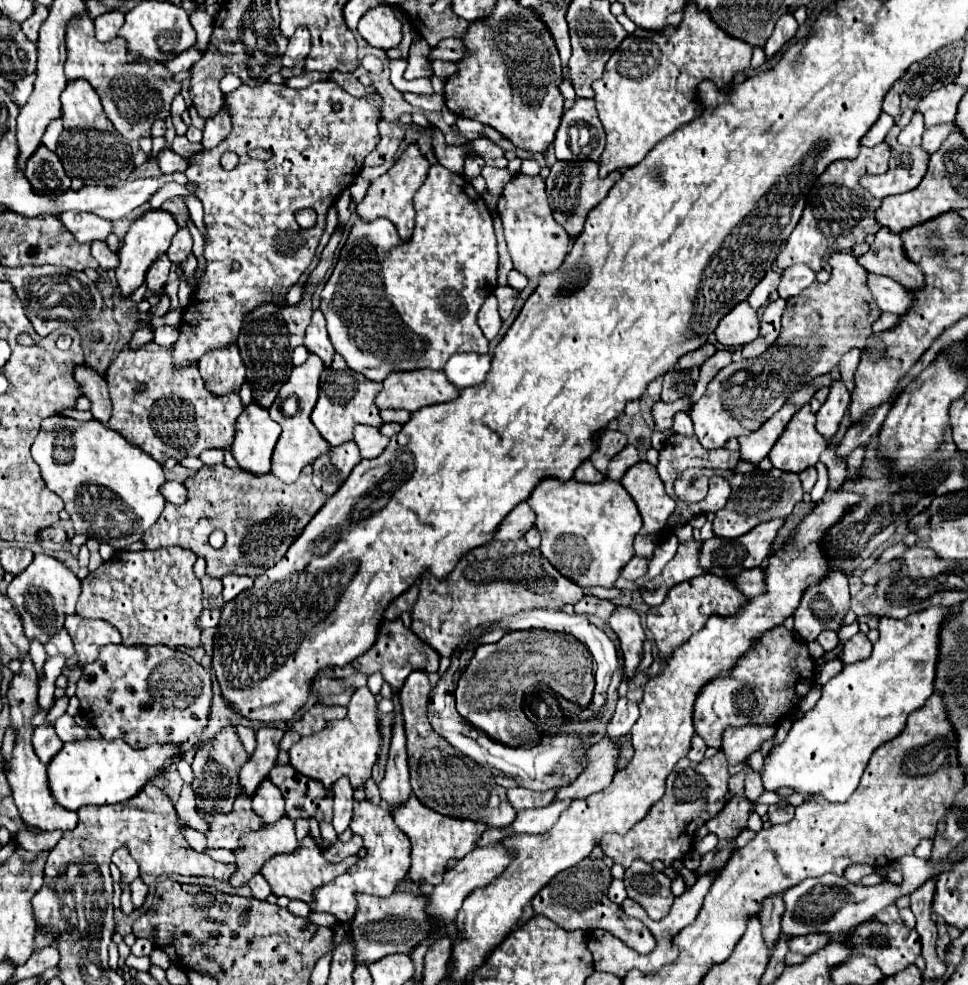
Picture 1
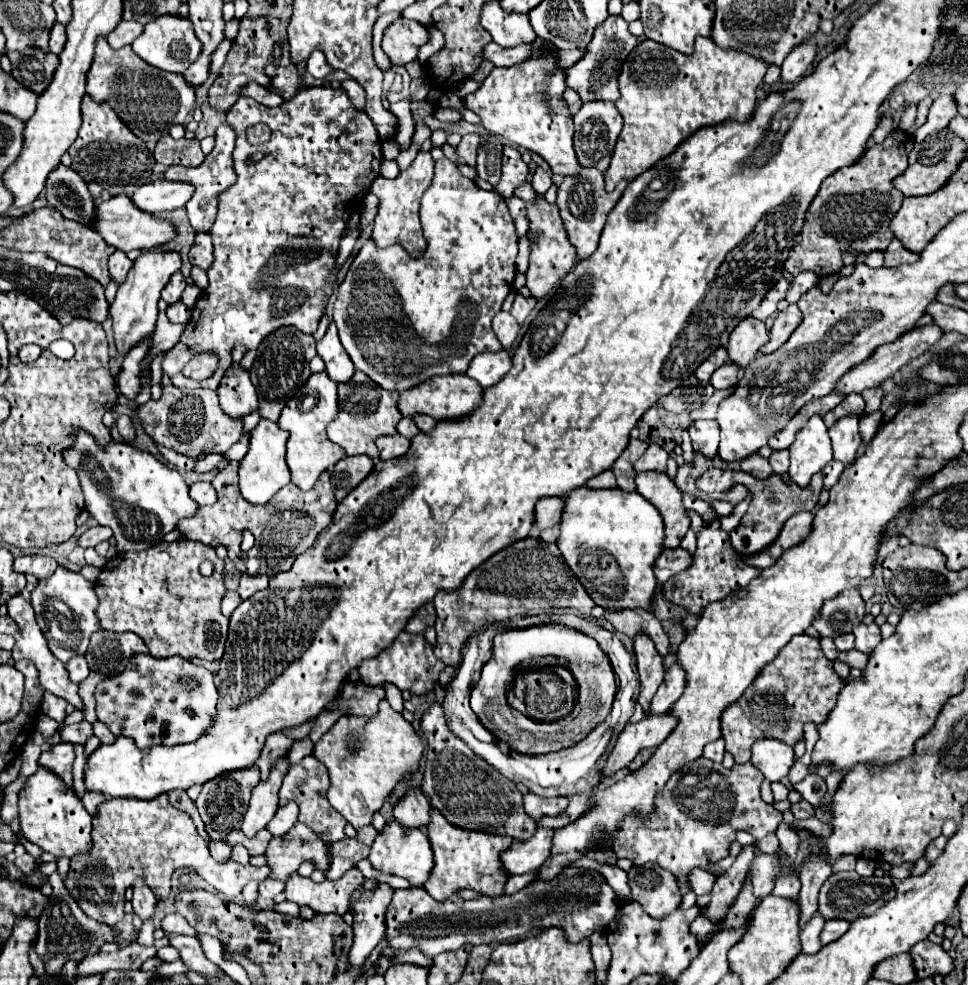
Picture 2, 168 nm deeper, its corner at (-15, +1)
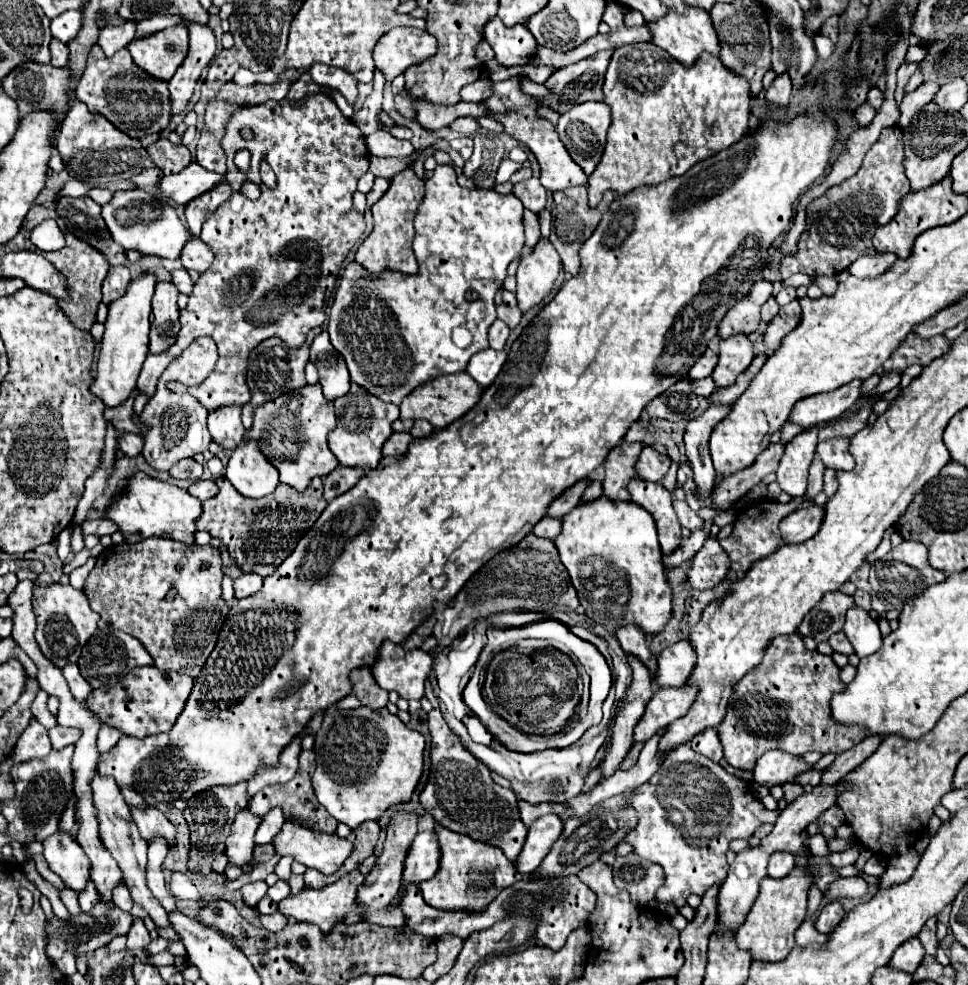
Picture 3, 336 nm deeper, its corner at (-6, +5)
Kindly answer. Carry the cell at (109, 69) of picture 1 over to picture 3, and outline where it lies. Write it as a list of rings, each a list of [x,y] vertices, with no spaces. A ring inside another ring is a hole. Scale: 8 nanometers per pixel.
[[[95,44],[87,58],[87,68],[75,90],[77,100],[87,104],[89,112],[105,116],[115,128],[131,138],[143,138],[149,134],[159,134],[169,126],[169,90],[163,80],[151,80],[139,66],[131,60],[127,48],[119,50],[115,56],[103,56],[103,50]]]

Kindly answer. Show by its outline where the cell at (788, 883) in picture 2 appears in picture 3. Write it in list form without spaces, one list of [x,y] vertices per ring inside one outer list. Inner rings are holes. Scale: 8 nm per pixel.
[[[775,852],[771,854],[769,866],[767,866],[767,874],[771,878],[783,878],[791,872],[791,868],[795,866],[795,858],[789,852]]]

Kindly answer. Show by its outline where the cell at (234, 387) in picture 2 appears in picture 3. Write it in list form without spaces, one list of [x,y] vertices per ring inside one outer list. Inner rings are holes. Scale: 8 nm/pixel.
[[[219,408],[209,414],[207,430],[211,440],[223,450],[233,450],[241,444],[245,428],[241,424],[241,408]]]

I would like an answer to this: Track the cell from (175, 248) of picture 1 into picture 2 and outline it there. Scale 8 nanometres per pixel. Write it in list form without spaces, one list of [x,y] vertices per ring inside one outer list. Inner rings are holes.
[[[198,232],[196,234],[196,240],[194,240],[188,256],[190,256],[192,266],[198,266],[202,270],[206,270],[212,264],[212,260],[214,260],[214,256],[212,256],[212,238],[210,238],[208,232]]]

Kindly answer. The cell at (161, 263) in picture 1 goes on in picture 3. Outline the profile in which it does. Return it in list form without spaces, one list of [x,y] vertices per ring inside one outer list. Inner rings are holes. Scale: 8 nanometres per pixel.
[[[159,282],[153,296],[153,326],[151,326],[151,354],[167,352],[175,342],[181,330],[179,324],[179,290],[171,282]]]

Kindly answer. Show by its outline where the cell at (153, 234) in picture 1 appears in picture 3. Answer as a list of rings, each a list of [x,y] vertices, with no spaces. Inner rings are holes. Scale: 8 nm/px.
[[[141,274],[141,278],[129,284],[127,294],[109,306],[105,334],[101,340],[97,378],[91,386],[91,392],[97,398],[101,398],[105,406],[121,406],[137,386],[141,366],[149,354],[147,348],[149,328],[151,328],[149,316],[151,316],[151,298],[153,298],[155,284],[157,284],[155,276]]]

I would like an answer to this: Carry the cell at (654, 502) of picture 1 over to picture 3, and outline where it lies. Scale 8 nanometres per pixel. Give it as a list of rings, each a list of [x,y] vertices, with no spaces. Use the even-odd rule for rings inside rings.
[[[631,480],[629,492],[631,500],[653,516],[663,554],[671,554],[681,544],[681,524],[671,506],[671,494],[661,484],[643,480]]]

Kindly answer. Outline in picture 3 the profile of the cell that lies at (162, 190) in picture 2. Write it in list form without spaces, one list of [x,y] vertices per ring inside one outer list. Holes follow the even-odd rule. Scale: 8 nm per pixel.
[[[191,162],[185,170],[173,176],[163,176],[159,182],[161,196],[173,200],[175,204],[189,204],[197,196],[213,190],[217,184],[223,182],[223,174],[209,172],[201,168],[197,162]]]

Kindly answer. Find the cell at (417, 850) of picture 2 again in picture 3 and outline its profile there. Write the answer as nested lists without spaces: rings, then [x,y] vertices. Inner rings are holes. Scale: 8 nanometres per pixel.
[[[419,832],[411,844],[411,850],[405,860],[403,880],[405,884],[419,884],[429,880],[439,870],[439,840],[435,832]]]

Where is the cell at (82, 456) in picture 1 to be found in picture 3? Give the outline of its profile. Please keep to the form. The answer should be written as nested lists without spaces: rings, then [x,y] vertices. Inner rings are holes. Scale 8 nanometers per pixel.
[[[135,472],[127,480],[127,492],[123,492],[121,498],[107,508],[107,518],[119,524],[125,542],[129,544],[143,542],[151,536],[165,536],[183,544],[195,544],[195,522],[203,512],[201,504],[203,502],[199,498],[169,482],[155,480],[145,472]]]

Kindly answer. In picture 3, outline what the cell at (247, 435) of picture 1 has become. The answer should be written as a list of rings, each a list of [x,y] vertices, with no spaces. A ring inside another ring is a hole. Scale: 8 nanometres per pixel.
[[[241,442],[229,458],[225,478],[235,486],[241,496],[263,498],[279,484],[279,474],[273,464],[251,442]]]

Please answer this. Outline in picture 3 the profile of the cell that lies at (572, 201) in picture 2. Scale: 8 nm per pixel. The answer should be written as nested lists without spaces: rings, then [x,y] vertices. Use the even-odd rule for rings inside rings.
[[[579,186],[579,188],[569,188],[567,192],[557,192],[553,196],[553,226],[551,226],[551,244],[555,246],[555,250],[559,252],[561,256],[561,262],[563,262],[563,270],[569,272],[571,276],[575,276],[579,272],[579,248],[583,246],[583,242],[595,232],[597,224],[601,222],[601,216],[609,210],[609,204],[615,200],[615,194],[613,192],[605,192],[601,204],[597,208],[589,208],[587,204],[587,188],[585,186]]]

